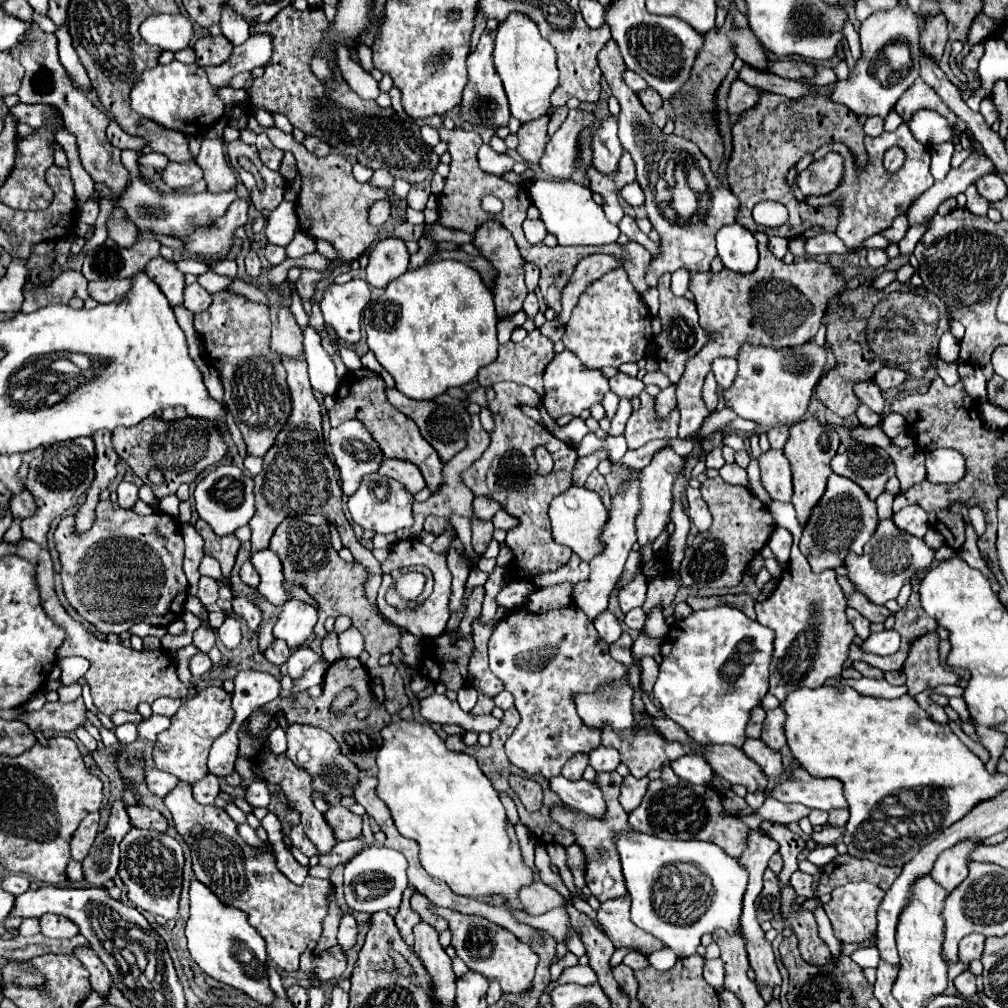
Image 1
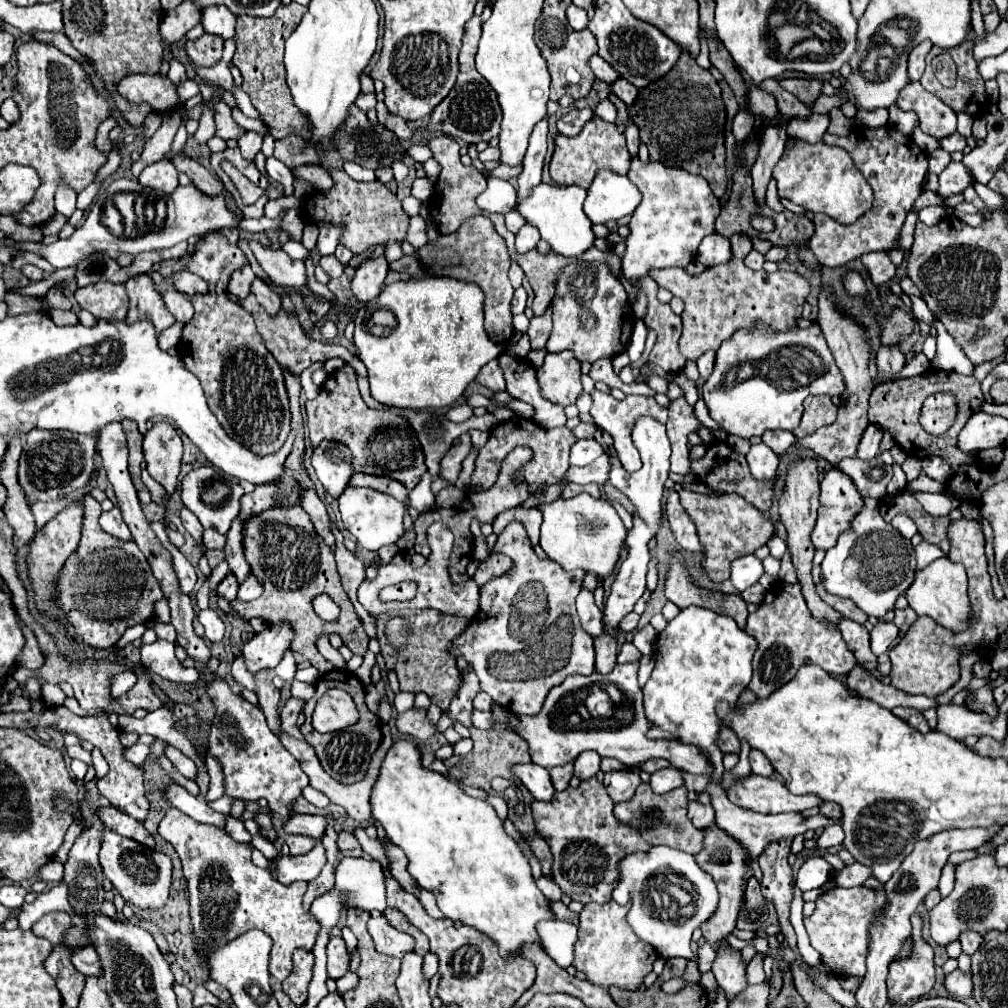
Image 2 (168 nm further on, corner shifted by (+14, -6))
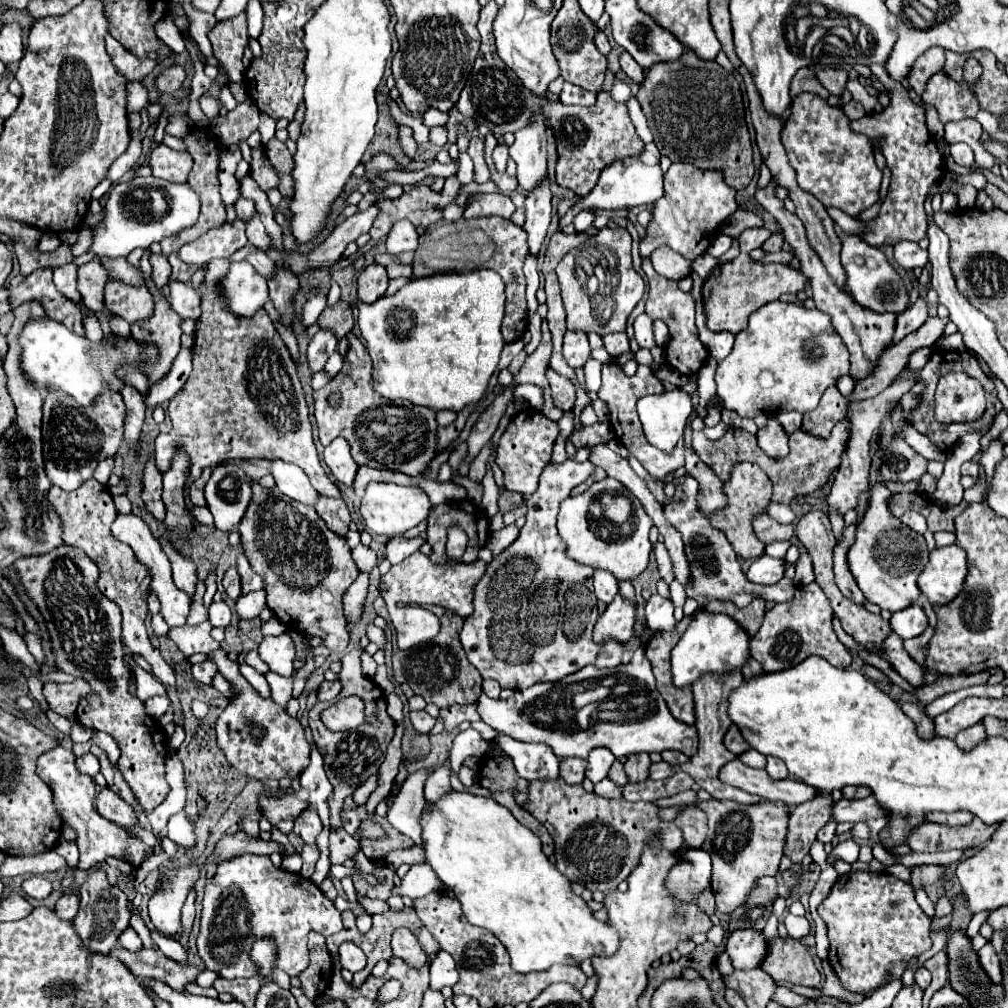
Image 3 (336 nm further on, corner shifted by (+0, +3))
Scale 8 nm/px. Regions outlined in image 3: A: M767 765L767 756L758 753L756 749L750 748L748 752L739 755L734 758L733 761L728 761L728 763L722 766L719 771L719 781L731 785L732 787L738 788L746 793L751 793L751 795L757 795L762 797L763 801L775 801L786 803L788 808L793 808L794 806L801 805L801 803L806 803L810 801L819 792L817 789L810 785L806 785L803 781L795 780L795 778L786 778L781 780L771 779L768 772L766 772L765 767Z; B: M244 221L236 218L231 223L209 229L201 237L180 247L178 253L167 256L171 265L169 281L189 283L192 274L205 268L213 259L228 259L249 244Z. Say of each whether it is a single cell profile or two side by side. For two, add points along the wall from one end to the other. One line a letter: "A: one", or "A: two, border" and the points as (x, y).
A: two, border (736, 758), (739, 758), (749, 766), (764, 769)
B: two, border (177, 253), (177, 256), (186, 263), (201, 267)

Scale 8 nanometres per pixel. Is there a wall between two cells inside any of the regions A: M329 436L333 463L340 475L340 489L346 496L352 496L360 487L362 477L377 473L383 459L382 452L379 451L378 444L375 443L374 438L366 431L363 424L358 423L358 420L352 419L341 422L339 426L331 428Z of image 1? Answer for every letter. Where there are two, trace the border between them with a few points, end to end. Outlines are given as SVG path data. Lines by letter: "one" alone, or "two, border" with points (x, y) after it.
A: one

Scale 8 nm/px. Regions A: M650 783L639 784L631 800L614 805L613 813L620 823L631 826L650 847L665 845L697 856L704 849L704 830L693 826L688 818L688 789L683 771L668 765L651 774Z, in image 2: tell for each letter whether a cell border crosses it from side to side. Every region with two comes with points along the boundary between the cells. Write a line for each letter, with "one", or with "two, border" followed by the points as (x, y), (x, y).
A: two, border (649, 784), (656, 793), (665, 793), (681, 785), (684, 786)

